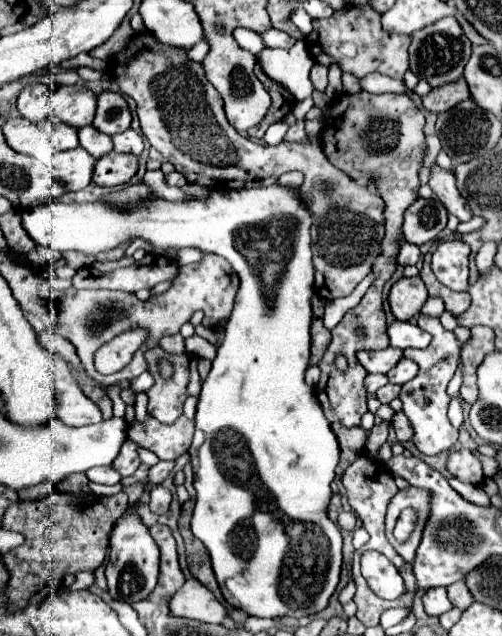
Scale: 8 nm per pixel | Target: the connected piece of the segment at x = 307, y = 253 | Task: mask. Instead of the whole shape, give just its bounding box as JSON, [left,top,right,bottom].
[22,184,342,618]

